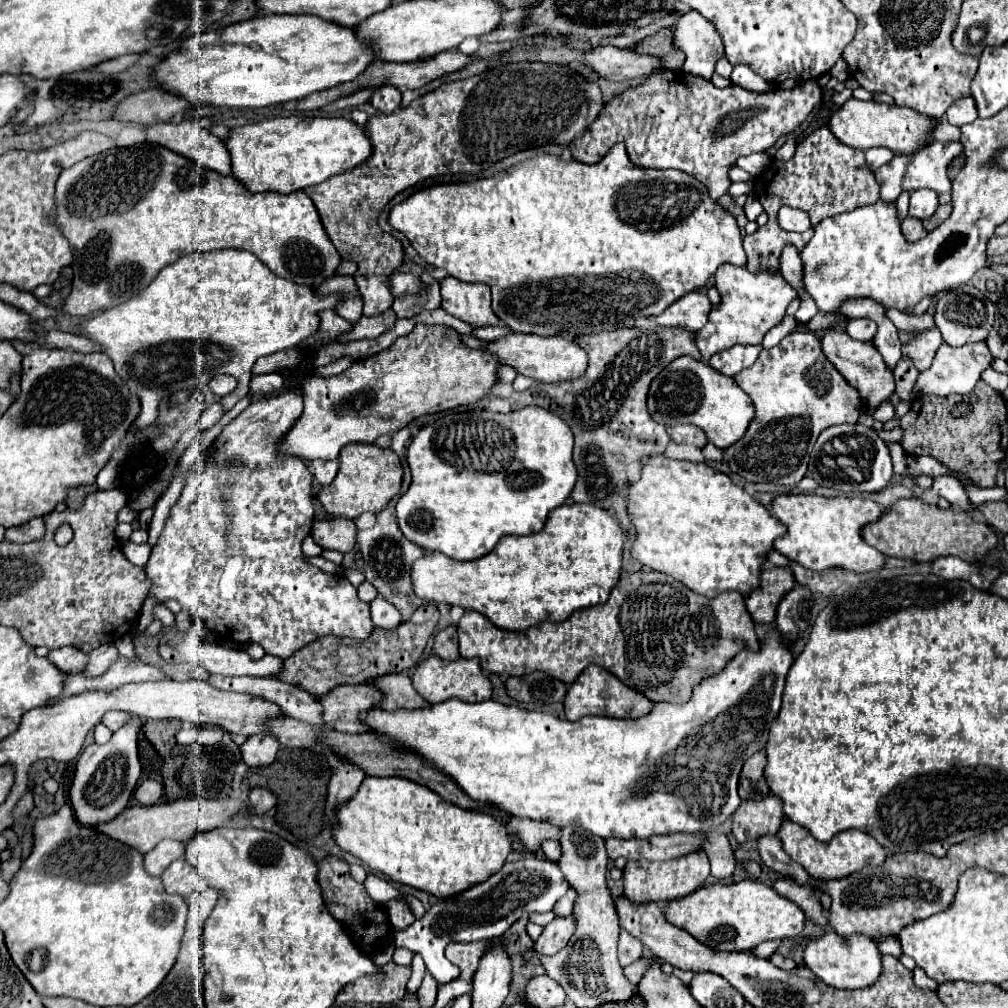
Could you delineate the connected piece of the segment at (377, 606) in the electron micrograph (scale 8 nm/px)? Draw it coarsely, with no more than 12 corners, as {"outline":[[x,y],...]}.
{"outline":[[381,596],[371,602],[371,618],[377,628],[397,628],[399,610]]}

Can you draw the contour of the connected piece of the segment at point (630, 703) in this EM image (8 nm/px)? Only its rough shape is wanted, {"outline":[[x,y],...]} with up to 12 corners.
{"outline":[[587,666],[565,696],[565,716],[641,718],[643,694]]}

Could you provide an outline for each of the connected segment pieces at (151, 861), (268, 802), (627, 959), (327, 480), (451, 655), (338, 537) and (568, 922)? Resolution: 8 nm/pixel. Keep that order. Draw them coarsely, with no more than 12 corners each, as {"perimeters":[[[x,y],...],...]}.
{"perimeters":[[[161,840],[145,854],[145,872],[161,876],[181,858],[185,844]],[[251,788],[249,808],[265,814],[275,806],[267,788]],[[619,934],[619,964],[627,966],[643,956],[643,944],[631,934]],[[315,460],[313,476],[321,486],[335,480],[337,460]],[[457,626],[437,632],[433,654],[457,660]],[[353,520],[315,522],[313,536],[323,550],[349,552],[355,546]],[[573,916],[555,918],[535,942],[541,956],[563,950],[575,930]]]}

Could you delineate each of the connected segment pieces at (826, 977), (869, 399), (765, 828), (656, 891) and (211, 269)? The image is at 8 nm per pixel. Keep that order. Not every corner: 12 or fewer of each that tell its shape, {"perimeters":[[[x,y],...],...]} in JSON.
{"perimeters":[[[833,930],[805,948],[805,966],[835,988],[859,990],[883,972],[869,936]],[[841,328],[821,338],[823,354],[859,390],[865,406],[895,392],[893,370],[871,342]],[[777,796],[745,800],[733,814],[737,842],[775,836],[783,822]],[[703,850],[623,868],[633,904],[671,902],[709,876]],[[247,250],[191,252],[81,324],[141,400],[99,472],[117,488],[163,396],[249,392],[343,294]]]}

